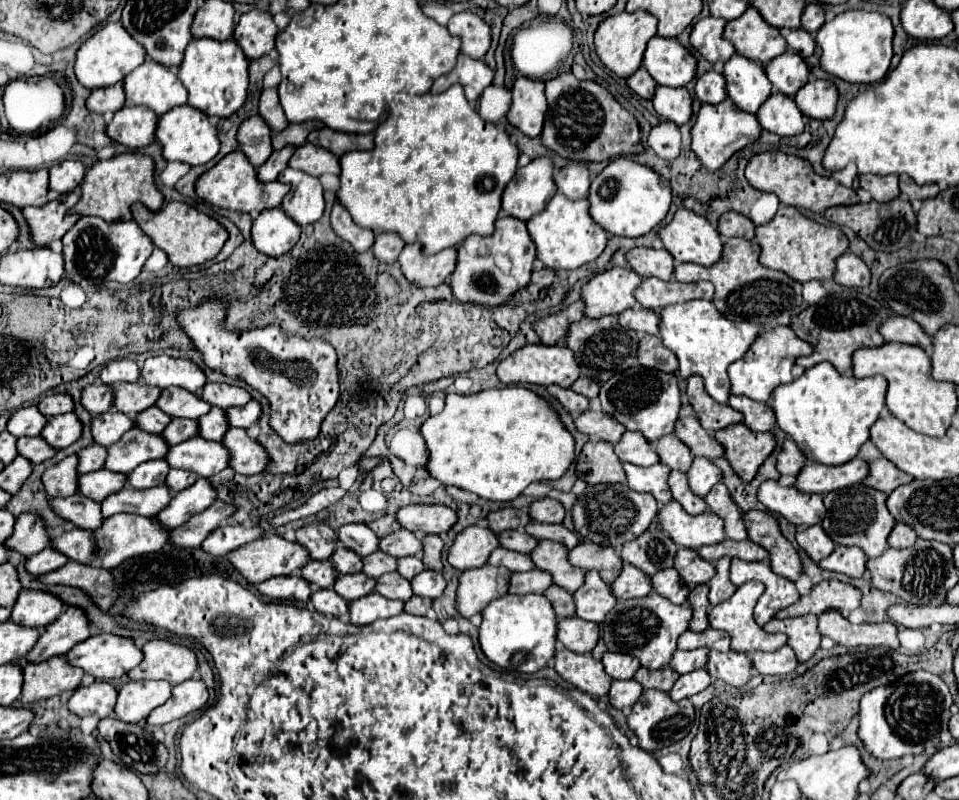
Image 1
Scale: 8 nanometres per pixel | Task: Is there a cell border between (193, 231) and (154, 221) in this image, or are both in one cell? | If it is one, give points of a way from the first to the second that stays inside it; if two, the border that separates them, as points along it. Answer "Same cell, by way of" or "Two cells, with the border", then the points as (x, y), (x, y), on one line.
Same cell, by way of (174, 234)

